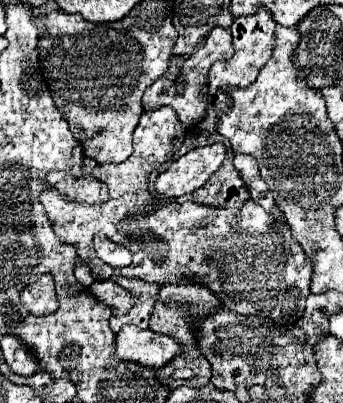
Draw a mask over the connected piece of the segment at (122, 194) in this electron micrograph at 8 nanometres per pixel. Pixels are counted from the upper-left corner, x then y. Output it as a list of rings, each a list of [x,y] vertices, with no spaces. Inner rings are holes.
[[[173,108],[143,112],[133,136],[133,154],[121,164],[99,164],[97,172],[93,172],[93,176],[109,186],[107,202],[87,206],[69,200],[53,186],[45,188],[39,202],[53,220],[57,236],[69,244],[73,242],[79,258],[89,264],[95,280],[123,274],[147,282],[177,282],[181,276],[187,276],[209,286],[213,292],[219,292],[223,306],[229,310],[247,316],[273,318],[277,324],[293,324],[305,310],[311,268],[287,226],[281,228],[273,222],[269,212],[253,200],[243,206],[241,214],[231,214],[229,210],[193,202],[163,202],[147,192],[149,174],[165,160],[173,158],[181,148],[183,136],[185,128]],[[95,232],[109,234],[111,240],[129,246],[133,262],[125,268],[111,268],[101,262],[97,254],[93,254]]]

